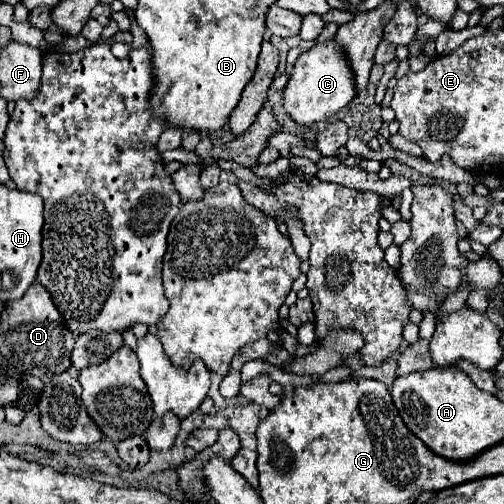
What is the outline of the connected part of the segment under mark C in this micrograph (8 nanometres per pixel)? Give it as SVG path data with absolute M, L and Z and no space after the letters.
M325 42L325 44L315 44L311 50L303 52L297 58L289 82L283 90L283 108L295 124L309 126L335 116L353 98L355 90L353 90L353 78L349 78L349 66L341 62L337 46L333 46L333 42Z

